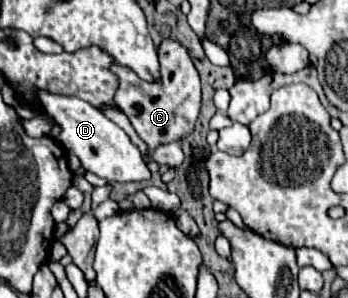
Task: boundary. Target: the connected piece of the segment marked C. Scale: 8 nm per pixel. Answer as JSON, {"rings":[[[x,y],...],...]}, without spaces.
{"rings":[[[164,38],[158,46],[160,60],[160,80],[158,82],[142,82],[134,70],[126,70],[126,66],[112,64],[110,70],[118,76],[120,86],[114,94],[114,104],[128,116],[136,134],[146,142],[148,154],[154,152],[160,144],[178,142],[194,130],[194,124],[200,114],[200,76],[188,54],[188,50],[170,38]]]}

